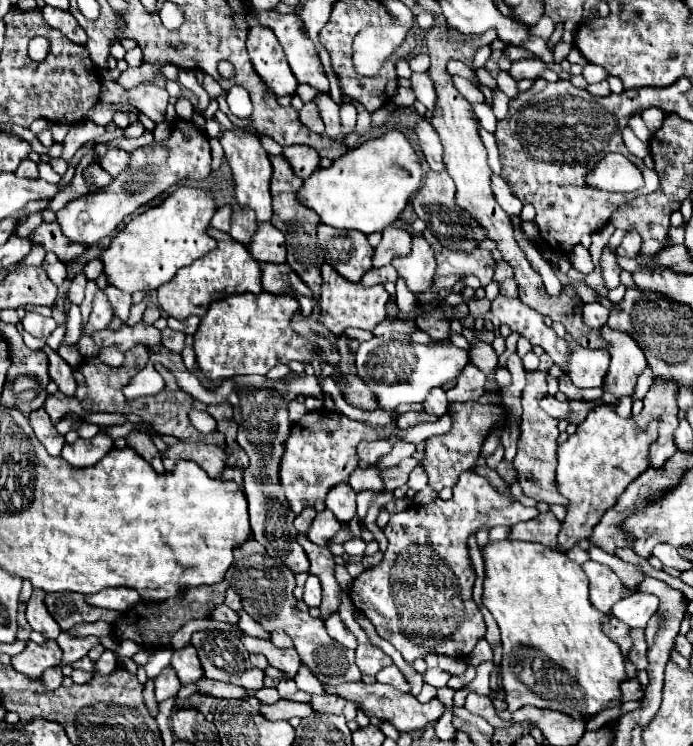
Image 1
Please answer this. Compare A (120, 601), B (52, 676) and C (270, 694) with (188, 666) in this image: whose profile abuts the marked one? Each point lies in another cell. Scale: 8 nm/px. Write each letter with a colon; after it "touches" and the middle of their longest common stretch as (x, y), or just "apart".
A: apart
B: apart
C: apart

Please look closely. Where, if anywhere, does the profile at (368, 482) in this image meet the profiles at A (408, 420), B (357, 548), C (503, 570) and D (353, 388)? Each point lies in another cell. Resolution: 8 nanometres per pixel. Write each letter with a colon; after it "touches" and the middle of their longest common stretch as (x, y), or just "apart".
A: apart
B: apart
C: apart
D: apart

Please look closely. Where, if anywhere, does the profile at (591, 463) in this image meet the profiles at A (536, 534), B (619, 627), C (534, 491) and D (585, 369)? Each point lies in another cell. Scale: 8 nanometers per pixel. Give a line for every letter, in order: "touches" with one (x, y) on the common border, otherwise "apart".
A: touches (558, 535)
B: apart
C: touches (556, 479)
D: apart

